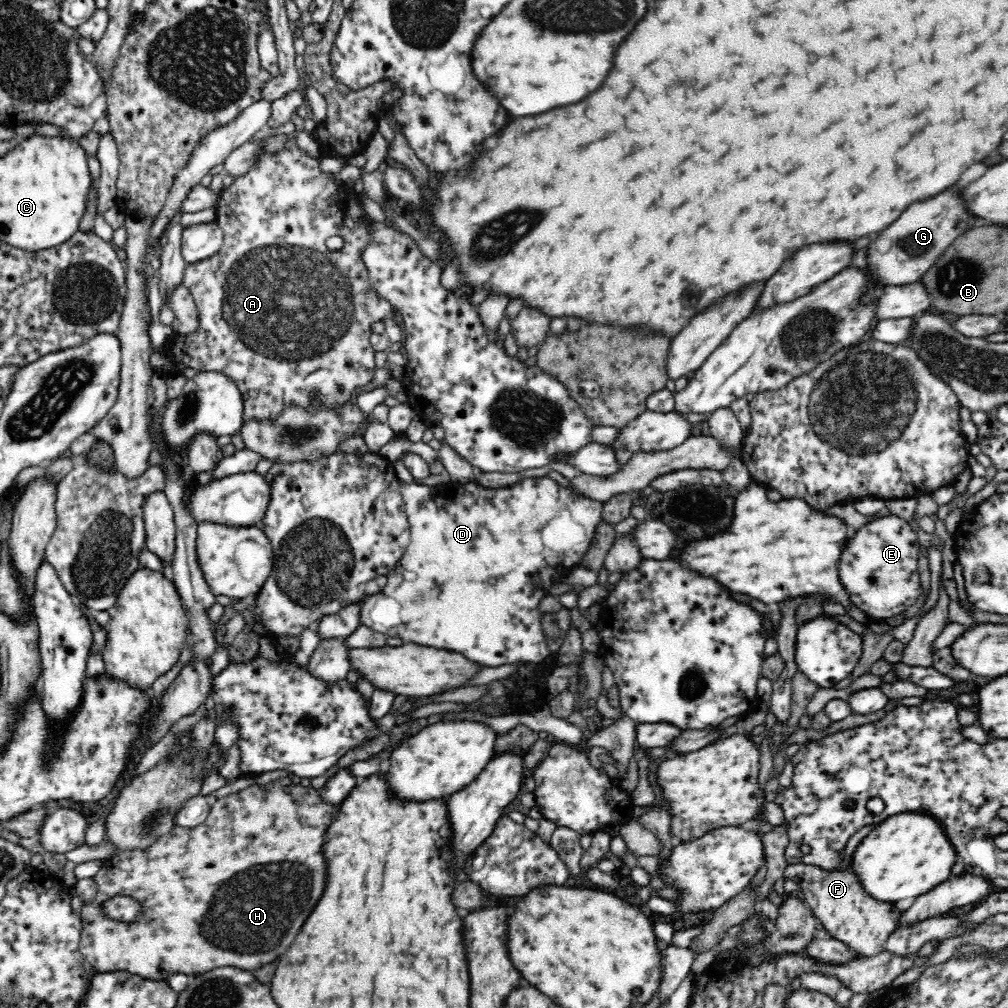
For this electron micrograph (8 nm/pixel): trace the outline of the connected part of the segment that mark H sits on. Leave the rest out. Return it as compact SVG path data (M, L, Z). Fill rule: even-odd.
M281 782L280 788L275 791L270 791L270 787L270 785L263 788L258 787L258 785L250 785L237 793L218 798L212 802L207 820L199 826L194 828L174 826L170 832L162 834L146 850L122 850L103 861L102 868L96 876L93 876L96 896L90 902L84 903L80 914L82 930L79 951L83 954L85 964L88 965L92 973L124 971L144 978L158 980L167 980L172 974L186 974L186 976L192 978L192 976L208 972L213 968L225 966L247 971L255 970L265 964L276 962L288 950L288 946L294 942L296 934L298 934L304 921L322 896L327 875L322 845L325 841L326 829L332 826L332 820L338 814L339 805L324 802L320 797L319 790L311 786L302 787L300 784L292 783L288 785ZM114 896L131 896L141 904L141 913L134 922L110 919L100 909L108 898L114 898Z

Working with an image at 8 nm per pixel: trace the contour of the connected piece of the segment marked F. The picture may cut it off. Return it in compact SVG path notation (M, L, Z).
M789 864L785 868L783 876L798 884L802 896L804 896L803 901L812 909L817 920L823 924L823 934L848 945L856 953L856 958L871 957L884 951L888 935L898 928L898 920L900 920L903 910L896 907L897 903L879 901L870 897L862 888L858 875L849 866L845 869L823 869L812 864Z

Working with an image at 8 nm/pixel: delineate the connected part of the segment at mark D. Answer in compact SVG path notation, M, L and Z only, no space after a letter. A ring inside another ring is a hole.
M548 477L528 479L524 478L522 481L514 484L513 486L498 489L485 488L479 484L474 484L472 481L470 483L462 484L455 484L454 482L451 482L449 484L441 485L440 487L426 486L418 482L410 482L410 484L401 482L400 492L405 504L405 511L409 522L410 544L408 544L406 552L404 552L400 562L398 562L398 566L394 570L391 570L390 574L387 574L386 586L379 593L368 595L362 600L362 603L360 604L360 624L368 626L368 628L374 631L391 636L392 638L401 638L404 642L413 642L422 646L431 646L437 649L451 650L462 653L466 658L476 663L480 663L482 666L502 666L502 664L522 664L526 662L533 662L537 664L543 663L545 658L550 655L550 651L547 645L545 634L543 633L542 623L540 622L541 616L543 614L538 611L538 606L540 606L540 603L536 604L536 590L542 590L542 592L546 592L546 580L550 580L550 576L551 578L558 578L560 574L564 576L564 572L566 572L568 568L572 568L572 566L576 567L578 564L580 564L580 562L582 562L582 558L584 558L584 555L586 552L588 552L588 548L590 548L590 545L592 544L592 540L594 540L594 533L596 532L597 526L602 520L603 502L595 501L582 495L576 495L572 489L564 488L564 486L560 486L558 482L555 482Z

